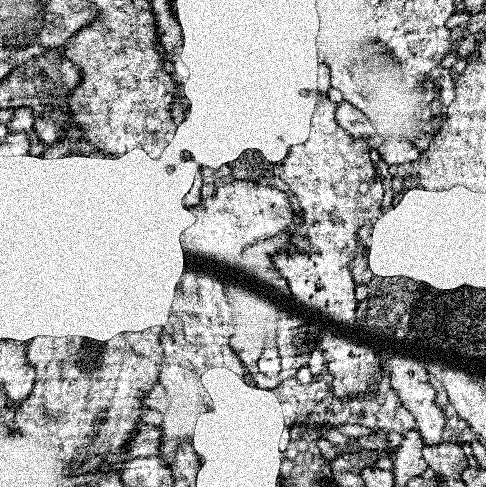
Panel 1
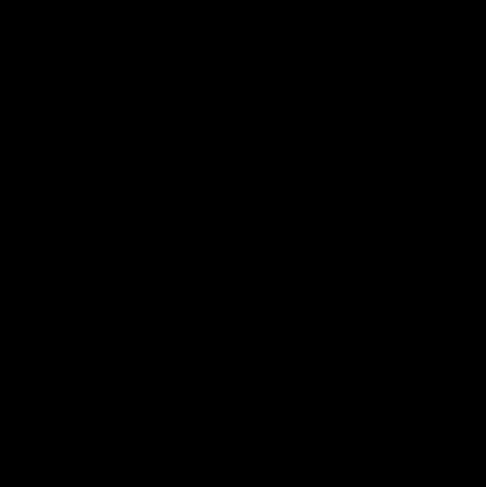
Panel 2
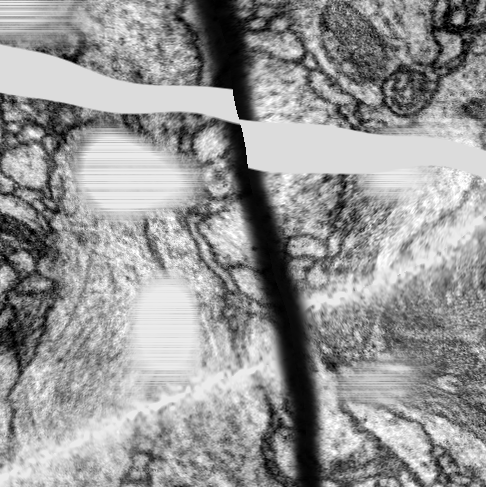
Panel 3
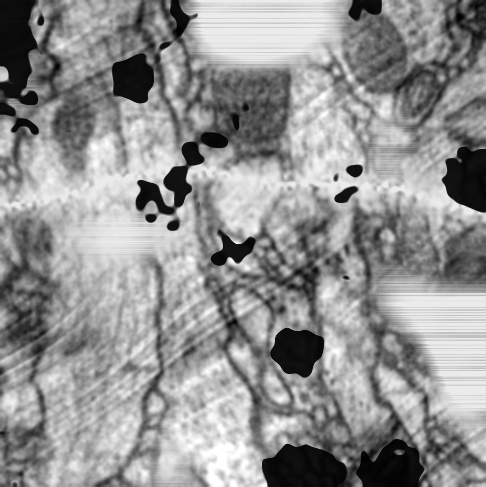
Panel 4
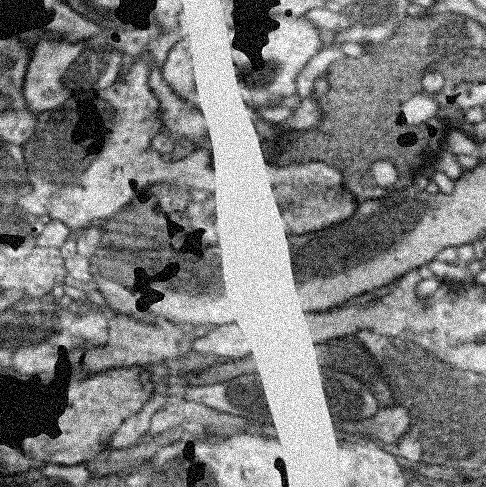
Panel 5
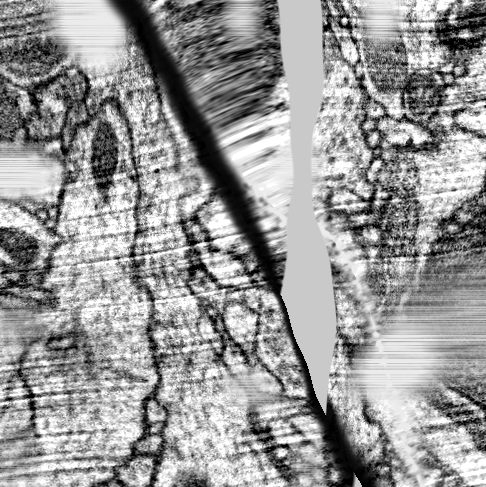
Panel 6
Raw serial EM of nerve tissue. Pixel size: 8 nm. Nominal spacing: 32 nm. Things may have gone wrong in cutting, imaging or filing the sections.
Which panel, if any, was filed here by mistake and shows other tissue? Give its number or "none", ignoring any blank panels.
5

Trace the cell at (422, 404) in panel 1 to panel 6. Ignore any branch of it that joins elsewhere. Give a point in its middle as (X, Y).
(380, 405)

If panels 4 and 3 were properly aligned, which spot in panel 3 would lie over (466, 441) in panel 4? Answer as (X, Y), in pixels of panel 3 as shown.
(478, 472)

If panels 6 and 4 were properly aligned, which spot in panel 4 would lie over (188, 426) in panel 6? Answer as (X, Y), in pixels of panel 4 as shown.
(186, 420)

